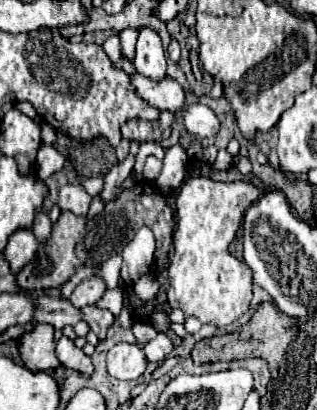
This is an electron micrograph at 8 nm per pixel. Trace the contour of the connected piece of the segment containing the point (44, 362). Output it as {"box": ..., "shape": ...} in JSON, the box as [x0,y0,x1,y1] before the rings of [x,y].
{"box":[18,322,60,372],"shape":[[[36,322],[34,328],[20,336],[18,348],[24,360],[24,366],[32,372],[46,372],[60,366],[54,354],[54,328],[50,324]]]}

